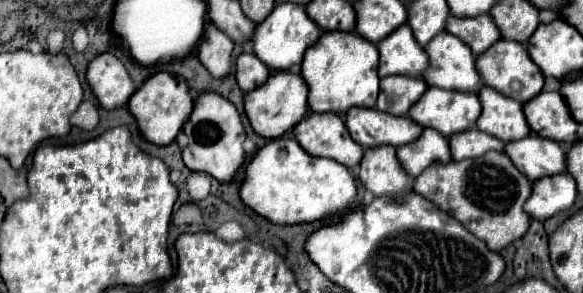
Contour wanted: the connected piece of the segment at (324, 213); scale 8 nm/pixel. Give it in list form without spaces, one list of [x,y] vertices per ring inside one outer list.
[[[280,137],[266,143],[252,157],[246,167],[246,179],[242,183],[240,197],[258,215],[278,225],[322,221],[360,205],[356,179],[348,167],[332,159],[310,157],[298,145],[298,141],[290,137]]]

